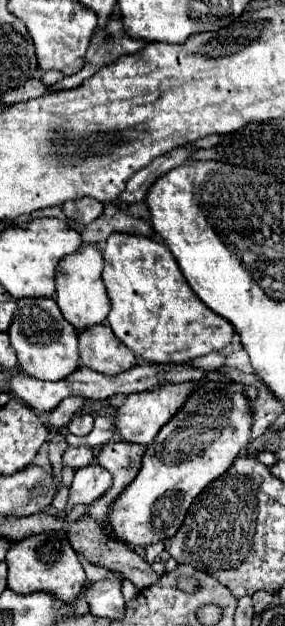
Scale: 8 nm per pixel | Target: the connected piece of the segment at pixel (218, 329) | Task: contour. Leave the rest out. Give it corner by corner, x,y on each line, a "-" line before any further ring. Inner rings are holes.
112,234
104,246
104,284
112,302
112,310
108,314
108,324
112,332
132,350
136,356
146,362
166,364
166,362
190,362
198,356
206,356
210,352
220,352
232,342
234,328
228,320
214,314
190,288
180,266
172,252
158,240
146,236
130,236
130,234

